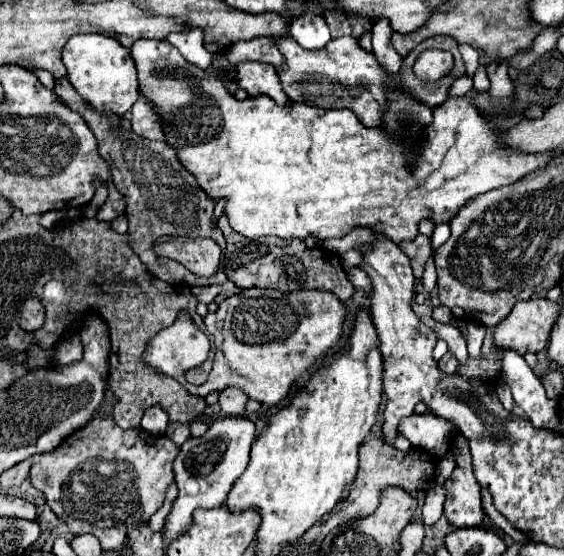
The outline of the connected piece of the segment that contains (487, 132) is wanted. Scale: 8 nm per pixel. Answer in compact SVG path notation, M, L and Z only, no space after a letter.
M140 39L132 45L130 53L132 53L132 59L138 69L138 83L140 83L138 91L144 99L148 99L148 103L152 103L156 107L156 113L160 115L160 123L164 127L164 141L176 149L176 155L178 155L180 163L184 163L184 169L196 177L198 185L206 191L206 195L210 195L210 199L214 203L226 201L224 213L230 221L230 227L236 233L250 237L250 239L262 237L262 235L276 235L280 239L294 239L294 237L306 239L308 235L314 235L318 239L332 239L332 237L344 237L354 227L370 227L376 233L386 235L394 243L402 243L402 241L414 239L418 235L418 223L422 219L432 217L434 223L448 223L456 215L456 211L472 197L486 193L490 189L512 185L518 179L522 179L524 175L528 175L536 169L544 169L548 163L548 155L530 155L530 153L522 153L522 151L516 151L510 147L500 147L500 133L496 133L490 123L484 123L484 117L478 113L478 109L472 105L472 101L468 97L450 97L440 107L434 109L434 123L424 131L422 147L420 147L418 155L414 155L408 151L408 147L398 143L398 139L388 137L380 127L364 127L358 121L358 117L346 109L340 109L340 111L334 109L334 113L328 113L318 107L308 107L306 103L292 103L290 107L278 107L276 103L272 103L272 99L268 99L264 95L258 95L256 99L248 97L244 101L238 101L234 95L228 93L224 83L218 83L218 79L214 75L210 75L210 71L202 71L196 65L188 63L180 55L180 51L176 47L172 47L168 41Z

